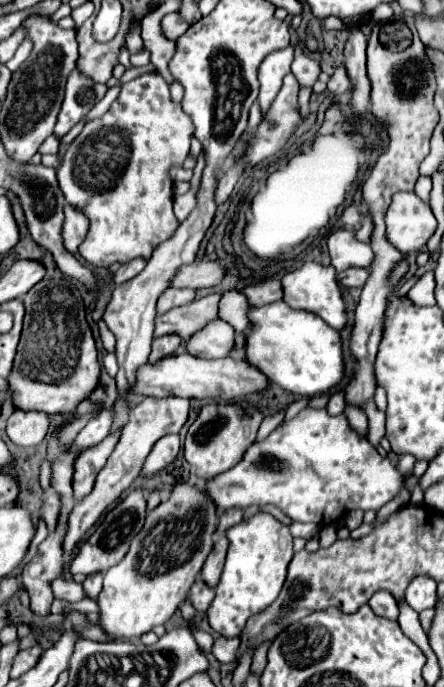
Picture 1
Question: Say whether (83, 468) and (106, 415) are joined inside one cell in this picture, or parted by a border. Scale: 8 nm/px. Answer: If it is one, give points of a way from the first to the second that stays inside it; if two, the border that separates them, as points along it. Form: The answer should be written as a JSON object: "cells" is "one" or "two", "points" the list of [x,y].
{"cells":"two","points":[[79,451],[85,450],[86,448],[91,448],[93,445],[99,444],[102,440],[104,440],[104,438],[107,438],[109,435],[111,435]]}

